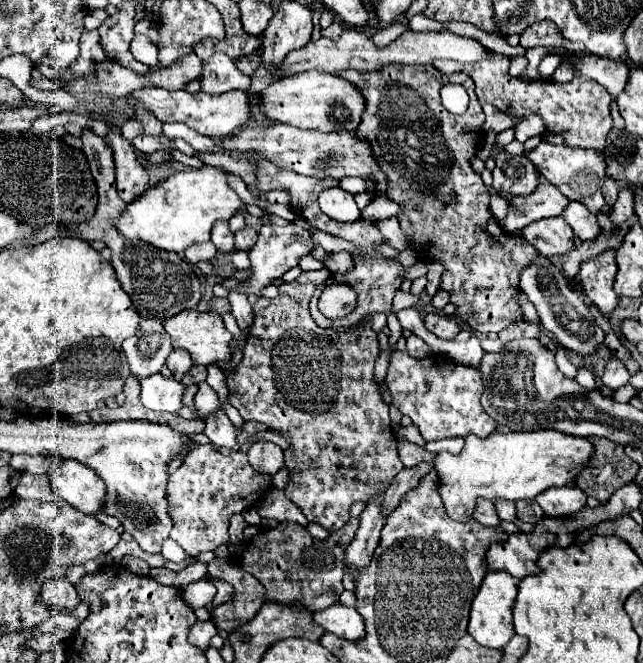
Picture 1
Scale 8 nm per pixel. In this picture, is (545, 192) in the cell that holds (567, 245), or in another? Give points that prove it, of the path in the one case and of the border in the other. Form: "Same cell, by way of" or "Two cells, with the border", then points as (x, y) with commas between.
Two cells, with the border (521, 232), (525, 227), (527, 227), (527, 225), (530, 225), (535, 221), (540, 221), (549, 217), (562, 216)

